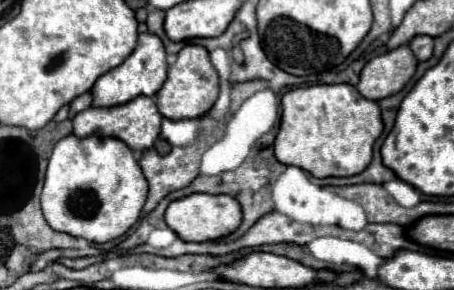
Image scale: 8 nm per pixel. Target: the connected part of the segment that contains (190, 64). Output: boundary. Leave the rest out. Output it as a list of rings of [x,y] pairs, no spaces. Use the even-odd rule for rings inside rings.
[[[186,45],[178,59],[168,67],[168,79],[162,85],[162,103],[160,103],[160,91],[156,93],[154,101],[160,109],[160,113],[168,119],[196,119],[210,111],[210,107],[218,99],[218,73],[210,63],[208,51],[202,45]]]

